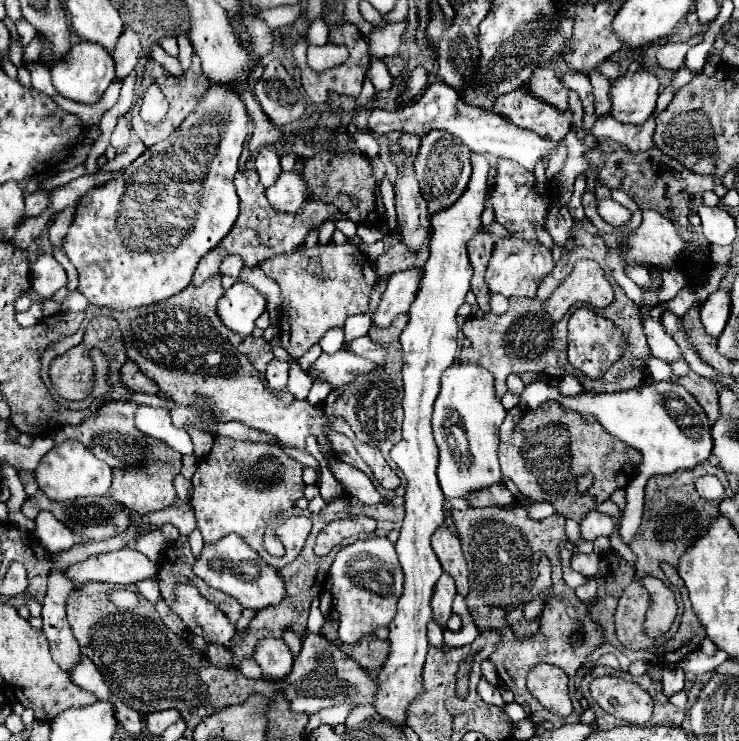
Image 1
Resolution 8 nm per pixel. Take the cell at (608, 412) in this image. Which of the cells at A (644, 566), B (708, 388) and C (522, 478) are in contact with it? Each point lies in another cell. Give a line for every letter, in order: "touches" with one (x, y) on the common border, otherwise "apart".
A: touches (644, 494)
B: touches (695, 399)
C: touches (611, 435)

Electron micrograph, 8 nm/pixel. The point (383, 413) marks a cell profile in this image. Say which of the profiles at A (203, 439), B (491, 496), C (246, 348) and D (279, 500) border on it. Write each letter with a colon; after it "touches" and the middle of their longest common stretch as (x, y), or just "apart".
A: apart
B: apart
C: touches (353, 431)
D: apart

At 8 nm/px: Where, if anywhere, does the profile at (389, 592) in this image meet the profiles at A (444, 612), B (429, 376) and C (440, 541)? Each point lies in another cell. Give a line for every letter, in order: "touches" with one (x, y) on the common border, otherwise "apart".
A: apart
B: touches (402, 585)
C: apart

